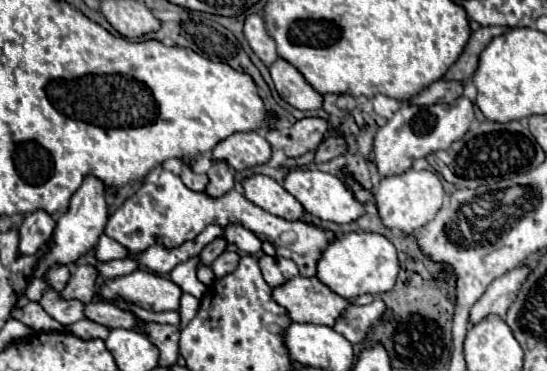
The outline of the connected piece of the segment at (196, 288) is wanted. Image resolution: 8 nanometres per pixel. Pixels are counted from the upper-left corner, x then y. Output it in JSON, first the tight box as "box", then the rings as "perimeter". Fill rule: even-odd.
{"box":[171,257,207,299],"perimeter":[[[193,257],[193,259],[189,259],[189,261],[181,263],[181,265],[177,265],[177,267],[171,271],[171,279],[173,279],[185,293],[191,293],[193,297],[201,299],[207,287],[205,287],[199,279],[195,279],[195,271],[197,271],[197,257]]]}

